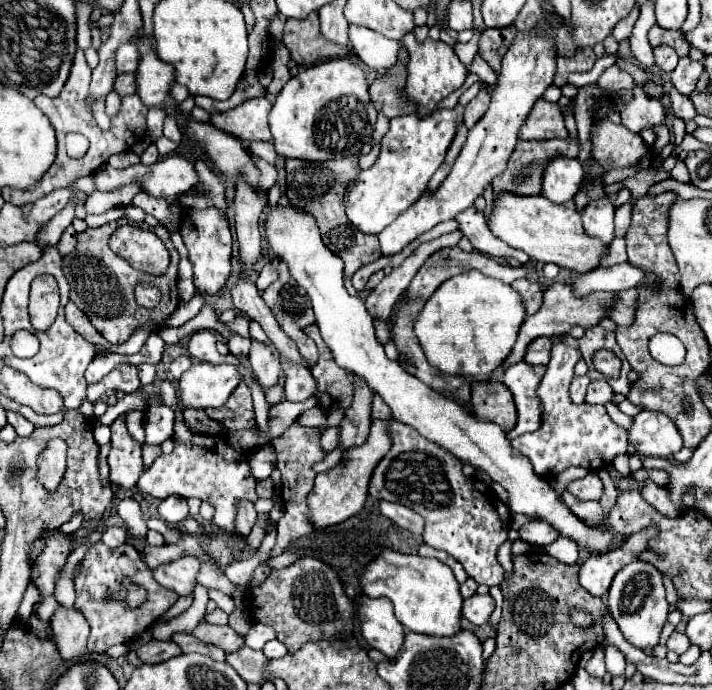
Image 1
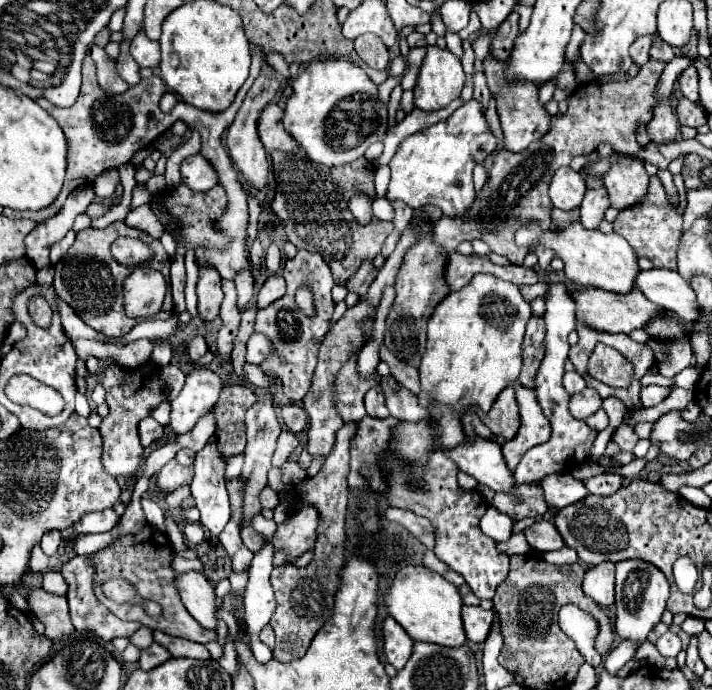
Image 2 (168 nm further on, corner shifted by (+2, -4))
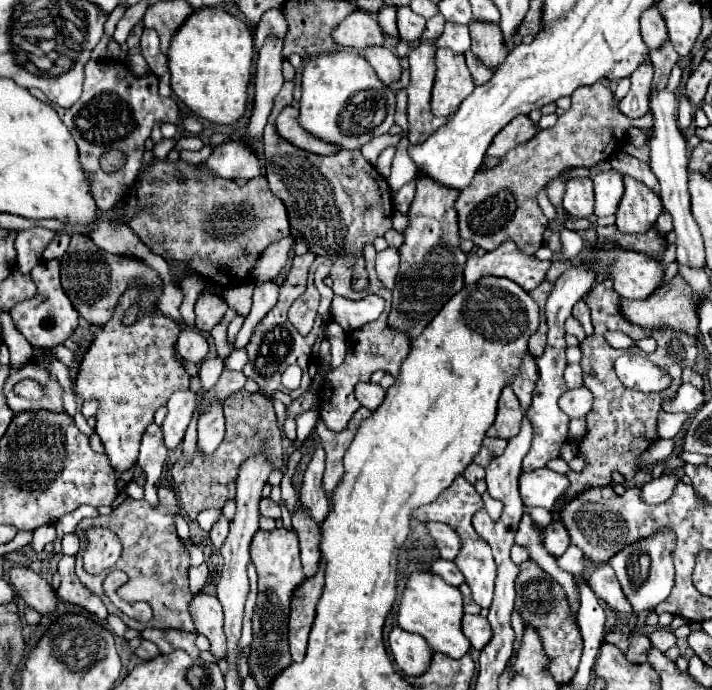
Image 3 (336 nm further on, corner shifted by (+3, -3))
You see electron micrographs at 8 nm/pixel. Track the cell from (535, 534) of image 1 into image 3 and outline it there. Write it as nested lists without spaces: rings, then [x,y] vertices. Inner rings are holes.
[[[552,520],[552,524],[548,524],[548,528],[544,530],[544,546],[554,556],[562,556],[568,550],[570,536],[560,520]]]

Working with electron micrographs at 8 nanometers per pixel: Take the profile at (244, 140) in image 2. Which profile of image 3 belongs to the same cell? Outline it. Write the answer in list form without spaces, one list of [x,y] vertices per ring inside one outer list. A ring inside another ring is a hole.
[[[268,36],[258,52],[256,62],[256,92],[254,92],[254,110],[248,122],[248,136],[260,138],[268,122],[274,96],[280,92],[282,78],[282,44],[284,38]]]

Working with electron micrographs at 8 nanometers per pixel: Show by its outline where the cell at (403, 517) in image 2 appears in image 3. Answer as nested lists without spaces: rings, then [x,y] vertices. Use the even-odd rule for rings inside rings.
[[[428,522],[428,530],[440,550],[440,556],[444,560],[454,560],[460,552],[460,538],[456,536],[456,532],[448,524],[440,522]]]

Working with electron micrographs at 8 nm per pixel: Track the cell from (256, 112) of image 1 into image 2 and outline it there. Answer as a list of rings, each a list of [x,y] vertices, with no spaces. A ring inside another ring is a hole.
[[[269,103],[261,111],[261,121],[257,121],[257,131],[267,153],[297,149],[297,143],[293,141],[293,137],[283,129],[281,117],[283,117],[283,109],[277,103]]]

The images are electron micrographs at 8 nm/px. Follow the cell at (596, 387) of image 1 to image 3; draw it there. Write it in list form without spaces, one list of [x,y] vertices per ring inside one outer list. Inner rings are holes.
[[[584,386],[566,390],[560,396],[560,408],[566,412],[568,418],[584,418],[592,408],[592,392]]]

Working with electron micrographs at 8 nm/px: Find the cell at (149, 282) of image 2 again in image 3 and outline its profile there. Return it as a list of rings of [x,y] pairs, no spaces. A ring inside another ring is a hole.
[[[130,288],[118,300],[112,320],[94,334],[74,380],[74,390],[80,402],[98,402],[98,422],[94,430],[108,452],[112,468],[118,472],[136,464],[144,428],[152,422],[156,408],[166,404],[174,392],[190,386],[190,376],[174,348],[182,330],[176,320],[164,314],[144,314],[134,326],[124,326],[120,322],[124,312],[138,298],[138,292],[140,290]]]

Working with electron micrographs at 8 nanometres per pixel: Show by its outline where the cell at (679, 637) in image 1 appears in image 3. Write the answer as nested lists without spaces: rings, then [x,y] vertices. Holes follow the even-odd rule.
[[[656,628],[656,630],[652,630],[652,632],[648,634],[648,638],[650,638],[652,646],[656,646],[656,648],[662,650],[662,652],[666,652],[668,648],[672,648],[672,646],[676,644],[676,636],[674,636],[670,630],[666,630],[666,628]]]

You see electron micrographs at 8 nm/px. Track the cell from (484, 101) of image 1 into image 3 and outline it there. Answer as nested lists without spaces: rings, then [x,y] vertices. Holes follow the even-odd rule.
[[[470,50],[466,52],[466,62],[476,84],[486,84],[492,78],[492,70],[486,64],[480,64],[480,60],[476,60],[476,54],[472,54]]]

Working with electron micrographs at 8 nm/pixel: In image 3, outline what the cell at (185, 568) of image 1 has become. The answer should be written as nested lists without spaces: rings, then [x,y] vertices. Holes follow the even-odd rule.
[[[200,592],[190,602],[190,614],[198,634],[204,634],[210,640],[210,652],[218,660],[226,658],[226,636],[224,636],[224,616],[222,606],[216,596]]]

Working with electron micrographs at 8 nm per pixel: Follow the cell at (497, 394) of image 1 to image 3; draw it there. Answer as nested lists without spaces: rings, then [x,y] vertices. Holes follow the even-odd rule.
[[[506,386],[502,390],[500,402],[498,402],[496,422],[488,430],[488,436],[492,436],[492,438],[506,438],[506,440],[516,436],[520,432],[522,418],[524,418],[524,414],[522,414],[522,406],[518,404],[518,398],[512,392],[512,388]]]

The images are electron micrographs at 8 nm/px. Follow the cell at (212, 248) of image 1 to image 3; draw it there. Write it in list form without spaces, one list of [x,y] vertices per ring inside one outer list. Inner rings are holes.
[[[202,294],[196,302],[196,330],[210,332],[216,324],[222,322],[228,306],[216,294]]]

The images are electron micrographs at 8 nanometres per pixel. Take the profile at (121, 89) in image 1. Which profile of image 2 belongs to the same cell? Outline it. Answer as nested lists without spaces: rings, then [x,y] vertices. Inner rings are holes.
[[[129,43],[123,45],[121,53],[119,53],[119,59],[117,59],[117,75],[131,87],[131,85],[137,85],[137,81],[141,81],[141,75],[139,75],[139,65],[133,61],[133,57],[129,55]]]

